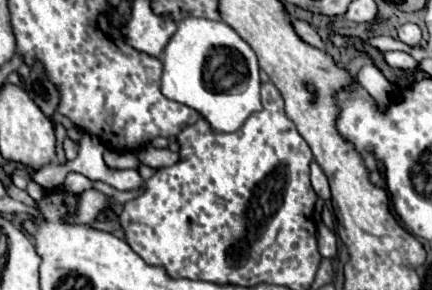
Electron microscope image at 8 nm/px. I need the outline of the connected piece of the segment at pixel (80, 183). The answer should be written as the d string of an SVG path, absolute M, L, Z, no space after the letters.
M71 172L71 174L67 174L67 178L65 178L63 186L65 186L65 190L67 190L67 192L71 192L71 194L77 194L77 196L79 196L83 190L91 188L91 186L93 186L93 182L91 182L89 178L81 176L81 174Z

